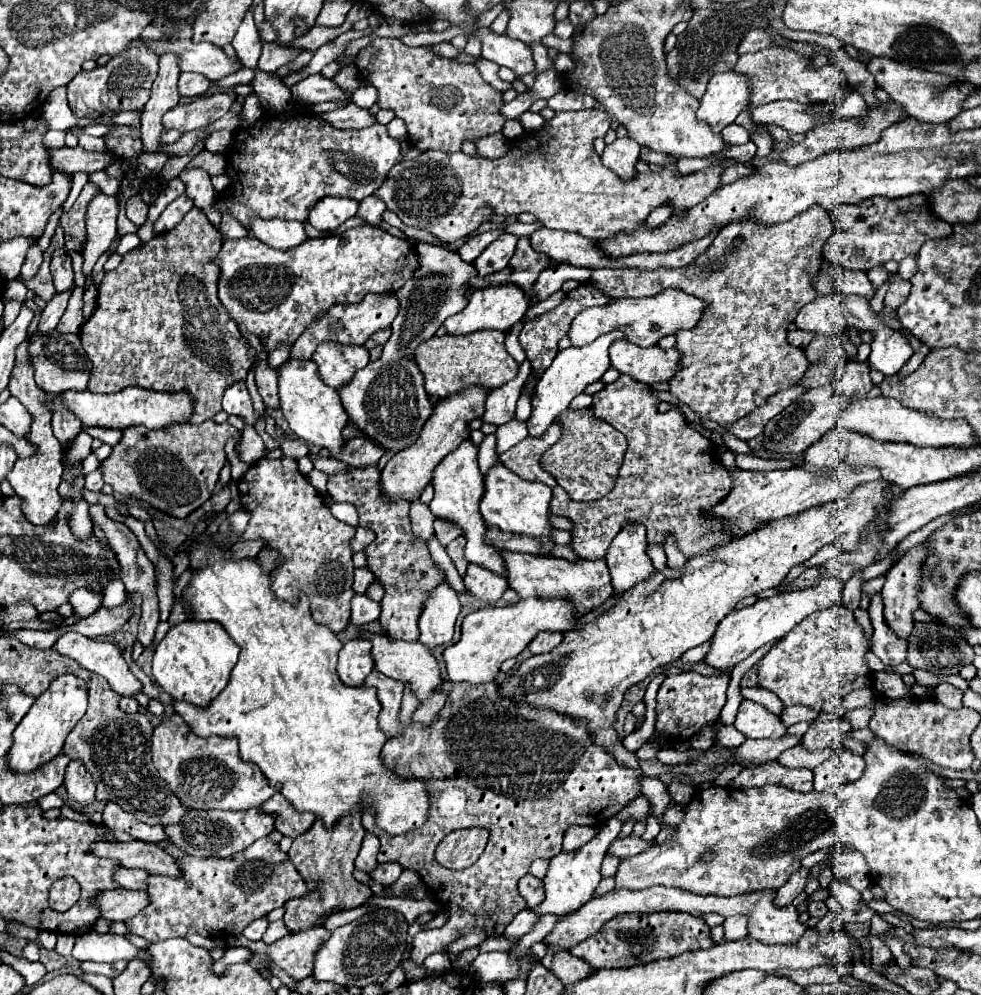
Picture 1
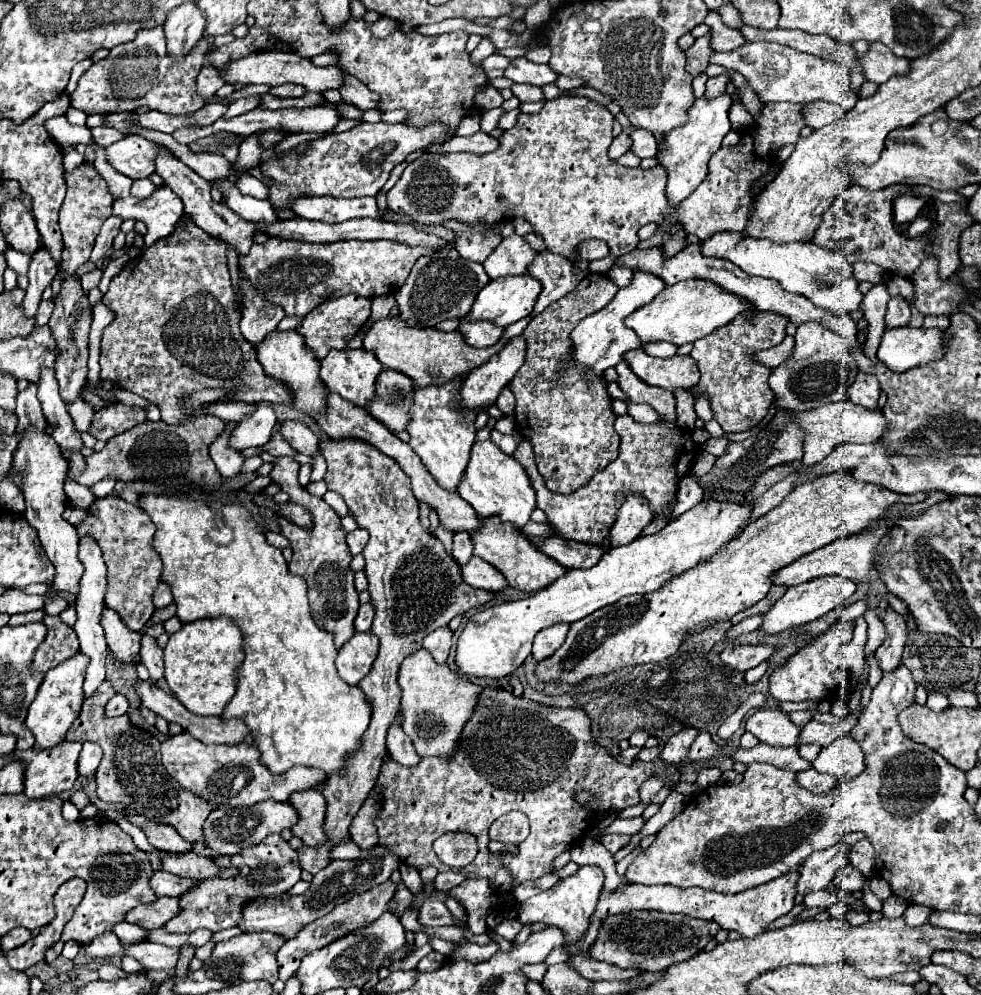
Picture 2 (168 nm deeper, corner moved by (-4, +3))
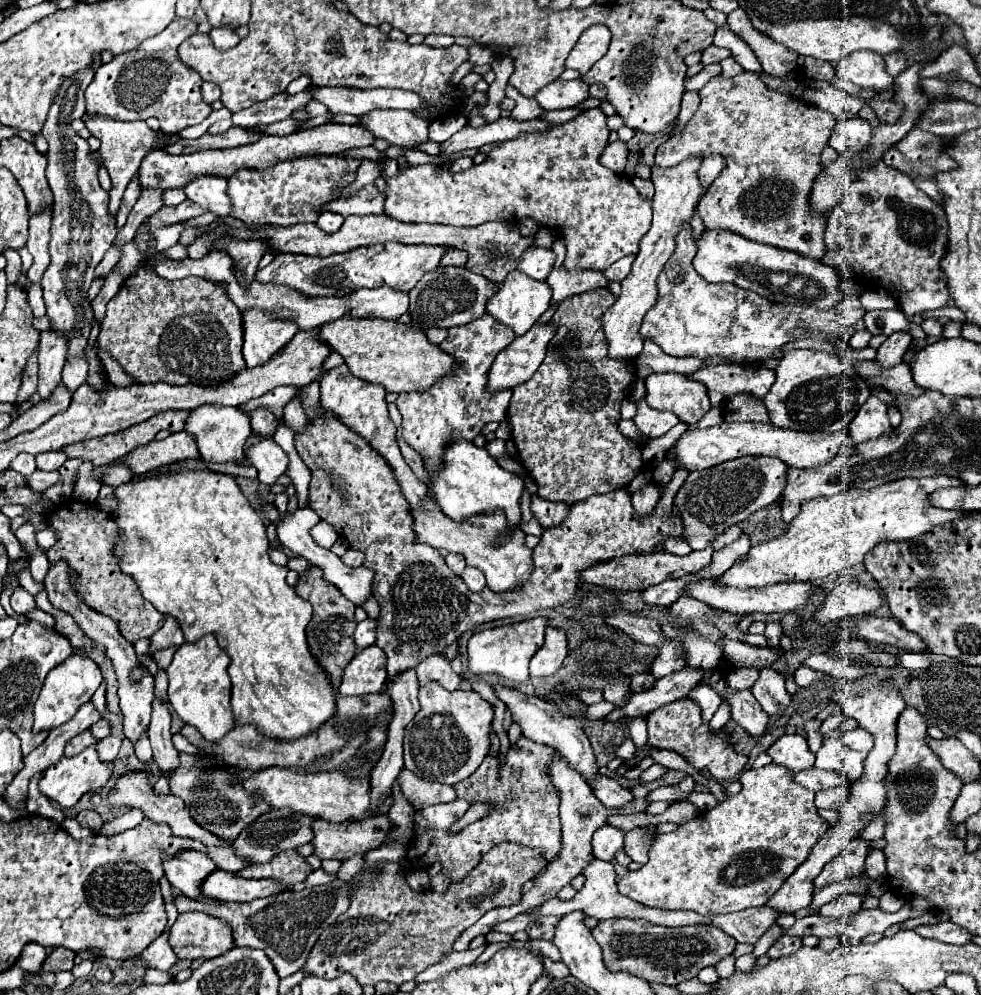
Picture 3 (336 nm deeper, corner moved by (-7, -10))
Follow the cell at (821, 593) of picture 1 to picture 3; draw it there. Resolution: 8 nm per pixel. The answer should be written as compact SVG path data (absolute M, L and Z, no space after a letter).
M864 583L838 585L826 595L816 617L818 623L832 623L854 615L870 615L882 607L882 597L876 587Z

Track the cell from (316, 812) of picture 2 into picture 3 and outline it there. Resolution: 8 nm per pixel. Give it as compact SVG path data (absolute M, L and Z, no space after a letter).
M372 817L366 821L344 821L330 823L316 819L312 825L314 831L314 853L320 859L338 859L344 861L356 853L368 853L388 843L388 831L392 821L388 817Z

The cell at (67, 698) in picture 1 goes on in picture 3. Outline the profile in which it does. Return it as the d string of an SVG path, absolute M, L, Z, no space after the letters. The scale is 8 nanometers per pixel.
M72 655L72 657L68 657L68 661L62 661L60 665L56 665L48 673L44 687L34 703L34 731L50 731L52 727L58 727L58 725L66 723L68 719L72 719L72 715L84 703L88 703L92 699L92 695L100 687L100 683L102 683L100 667L96 663L92 663L90 659Z

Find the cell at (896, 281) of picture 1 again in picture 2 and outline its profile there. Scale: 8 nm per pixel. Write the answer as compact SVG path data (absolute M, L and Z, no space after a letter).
M893 296L887 304L887 314L885 314L885 322L887 326L907 326L909 322L909 302L903 296Z

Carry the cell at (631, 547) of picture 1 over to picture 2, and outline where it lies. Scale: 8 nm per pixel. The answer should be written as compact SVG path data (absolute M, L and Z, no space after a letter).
M631 494L625 500L625 504L621 506L617 520L609 532L609 546L617 548L617 546L637 540L641 536L643 528L647 528L651 524L651 520L653 520L653 514L651 514L647 502L641 496Z

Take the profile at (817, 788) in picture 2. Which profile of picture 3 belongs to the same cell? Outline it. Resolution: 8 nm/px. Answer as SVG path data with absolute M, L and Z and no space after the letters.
M834 787L834 789L824 789L816 793L816 807L822 809L842 809L844 801L848 801L848 791L842 787Z

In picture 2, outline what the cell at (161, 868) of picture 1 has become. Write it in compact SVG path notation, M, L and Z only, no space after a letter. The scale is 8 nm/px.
M159 852L161 854L161 868L167 872L173 872L181 878L191 880L205 880L205 878L229 878L235 876L235 870L219 868L213 864L211 858L187 852L187 854L171 854L171 852Z

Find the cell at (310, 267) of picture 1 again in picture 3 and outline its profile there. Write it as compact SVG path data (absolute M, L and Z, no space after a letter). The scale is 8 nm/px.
M398 241L388 243L376 243L376 245L364 245L360 249L352 249L348 253L328 255L328 257L308 257L308 255L292 255L292 253L280 253L274 257L274 261L256 271L256 281L260 283L278 283L278 285L290 285L298 289L300 293L308 297L328 297L334 295L342 287L382 287L390 285L400 291L410 291L420 281L420 277L440 265L440 259L444 257L446 247L428 247L428 245L404 245Z

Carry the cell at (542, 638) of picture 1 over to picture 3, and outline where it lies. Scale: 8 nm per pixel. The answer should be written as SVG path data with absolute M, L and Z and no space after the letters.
M548 625L546 641L530 661L530 677L554 675L560 669L566 653L568 653L568 649L566 649L564 629L556 629L556 627Z

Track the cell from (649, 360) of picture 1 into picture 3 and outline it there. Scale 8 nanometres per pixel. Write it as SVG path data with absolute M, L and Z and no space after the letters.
M652 373L644 383L646 403L674 413L686 425L696 425L712 407L704 385L680 373Z

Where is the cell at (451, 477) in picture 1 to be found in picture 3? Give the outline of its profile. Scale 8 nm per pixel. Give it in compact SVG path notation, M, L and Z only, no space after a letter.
M484 315L478 321L472 321L468 325L458 325L448 329L448 337L440 343L444 353L452 355L458 363L452 373L444 375L436 385L432 385L426 391L416 393L400 393L396 399L396 407L402 413L402 429L404 439L408 445L412 445L424 459L426 469L438 471L442 467L442 451L444 445L454 437L462 437L466 441L472 441L480 429L490 421L502 421L508 411L508 403L512 397L510 389L504 389L502 393L488 393L488 371L494 363L496 355L508 347L516 335L512 329L504 327L504 323L496 321L492 315Z

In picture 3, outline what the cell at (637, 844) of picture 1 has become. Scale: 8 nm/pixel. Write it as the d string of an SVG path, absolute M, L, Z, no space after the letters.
M602 825L600 829L596 829L592 845L594 845L594 857L596 859L612 861L616 851L624 845L624 831L610 827L610 825Z

